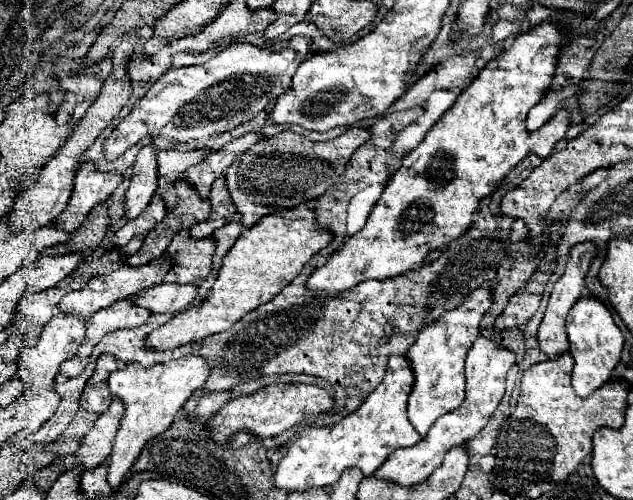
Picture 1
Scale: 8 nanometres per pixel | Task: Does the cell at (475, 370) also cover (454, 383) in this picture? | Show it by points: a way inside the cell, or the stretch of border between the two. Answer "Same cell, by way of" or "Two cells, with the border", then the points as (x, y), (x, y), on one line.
Two cells, with the border (423, 437), (428, 434), (434, 422), (440, 416), (453, 412), (464, 403), (465, 361), (476, 338), (481, 335)

